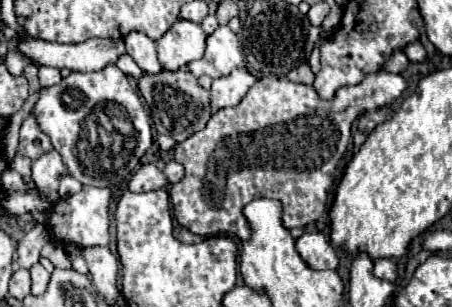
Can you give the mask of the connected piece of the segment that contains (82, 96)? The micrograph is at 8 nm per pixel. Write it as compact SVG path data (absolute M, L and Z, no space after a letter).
M104 67L100 73L70 73L66 79L52 87L40 87L40 97L32 107L38 127L50 137L54 149L62 155L68 171L82 185L114 187L124 181L140 165L140 157L152 145L150 117L140 101L140 95L130 87L128 77L116 67Z

